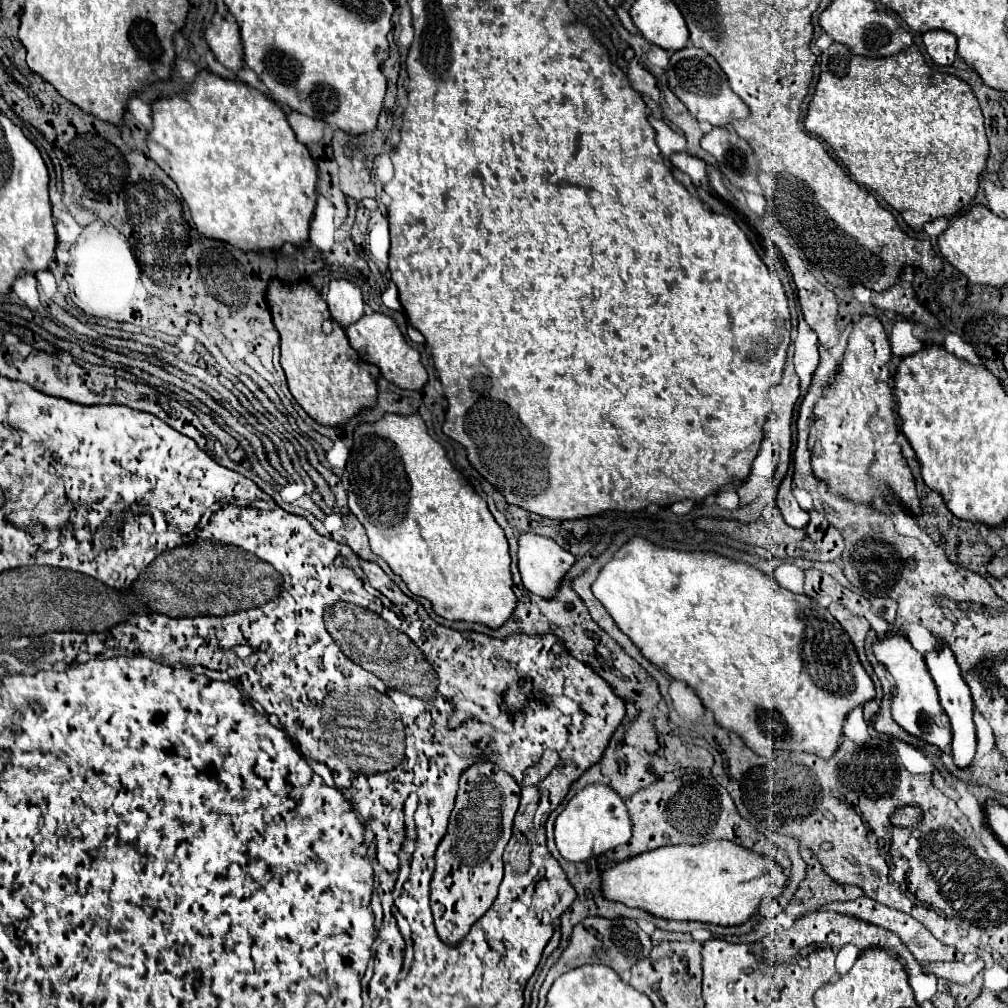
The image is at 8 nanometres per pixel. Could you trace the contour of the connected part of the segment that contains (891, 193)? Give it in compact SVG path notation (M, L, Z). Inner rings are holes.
M832 43L828 51L822 53L820 59L820 79L816 85L816 93L808 105L808 115L804 119L804 125L810 133L820 135L834 151L836 155L846 163L846 167L850 169L850 173L854 175L854 179L860 185L866 185L870 189L874 189L888 205L892 205L896 211L902 213L904 221L914 229L914 231L922 231L924 223L934 221L938 217L954 217L958 215L976 195L978 187L980 187L980 177L986 171L986 161L988 161L988 141L984 135L984 117L982 117L982 109L978 105L978 99L974 97L972 89L968 87L968 83L964 83L962 79L948 75L948 73L940 73L934 71L924 55L920 53L920 49L914 45L908 51L896 55L896 57L884 57L884 59L870 59L870 57L858 57L852 55L844 45L840 43Z

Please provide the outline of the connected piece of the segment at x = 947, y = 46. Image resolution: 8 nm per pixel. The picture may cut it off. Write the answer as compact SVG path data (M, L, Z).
M926 31L924 45L936 65L952 65L956 59L956 37L946 31Z

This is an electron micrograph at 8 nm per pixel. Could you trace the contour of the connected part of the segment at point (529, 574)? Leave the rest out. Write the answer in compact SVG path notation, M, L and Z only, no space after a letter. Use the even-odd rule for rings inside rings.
M520 533L518 571L528 591L540 597L552 597L564 573L574 565L574 555L564 551L550 537Z

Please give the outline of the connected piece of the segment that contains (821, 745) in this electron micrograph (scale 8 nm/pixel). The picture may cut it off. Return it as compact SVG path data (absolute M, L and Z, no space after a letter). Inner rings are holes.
M634 535L600 569L592 593L650 663L688 683L714 713L716 723L740 733L758 755L770 755L772 749L832 755L842 737L844 717L876 693L842 625L832 615L822 615L820 605L808 595L780 587L744 561L708 551L668 549Z

